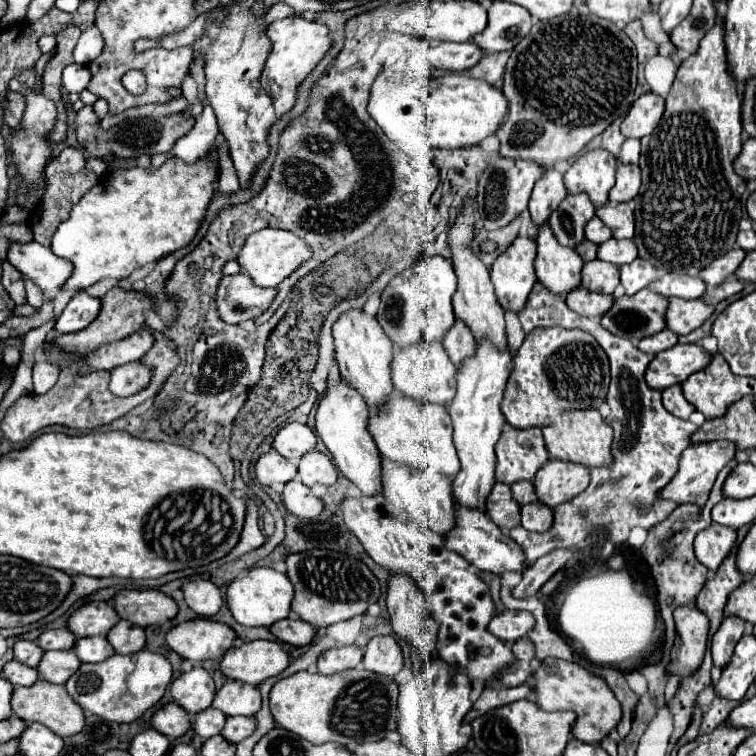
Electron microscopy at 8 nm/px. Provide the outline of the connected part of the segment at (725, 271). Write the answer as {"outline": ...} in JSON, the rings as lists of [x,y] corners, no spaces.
{"outline":[[[733,249],[731,253],[725,253],[723,257],[715,259],[711,265],[707,265],[707,269],[703,269],[703,273],[699,273],[699,277],[707,283],[709,289],[715,289],[725,279],[729,279],[729,277],[735,275],[735,271],[743,263],[745,255],[747,253],[743,249]]]}

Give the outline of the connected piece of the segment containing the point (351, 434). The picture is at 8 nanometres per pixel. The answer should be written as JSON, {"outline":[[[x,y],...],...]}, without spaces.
{"outline":[[[337,379],[335,389],[327,391],[319,403],[315,429],[317,429],[317,435],[323,439],[325,447],[329,449],[337,469],[361,491],[361,495],[373,497],[383,491],[381,453],[371,433],[367,431],[367,421],[369,421],[369,409],[367,405],[363,405],[363,397],[359,397],[359,393],[355,393],[353,389],[347,389],[347,385],[343,385],[343,381]]]}

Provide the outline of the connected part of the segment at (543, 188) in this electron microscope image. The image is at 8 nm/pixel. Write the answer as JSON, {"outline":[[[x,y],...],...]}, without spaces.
{"outline":[[[549,169],[541,181],[537,181],[531,199],[529,199],[529,213],[537,227],[545,225],[549,215],[559,207],[559,203],[567,197],[563,189],[563,175],[555,169]]]}

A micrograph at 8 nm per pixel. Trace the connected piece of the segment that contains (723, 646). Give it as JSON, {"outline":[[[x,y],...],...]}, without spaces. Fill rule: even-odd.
{"outline":[[[727,617],[723,619],[723,625],[719,627],[719,631],[713,635],[711,641],[711,653],[713,653],[713,665],[717,669],[723,669],[731,657],[733,657],[733,649],[739,643],[741,635],[745,631],[745,621],[739,621],[737,617]]]}

